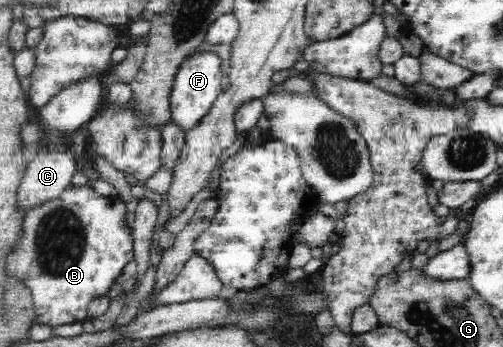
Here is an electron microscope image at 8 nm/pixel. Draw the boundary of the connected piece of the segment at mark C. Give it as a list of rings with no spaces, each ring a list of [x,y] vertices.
[[[58,152],[58,154],[34,156],[34,159],[28,162],[19,189],[16,190],[18,210],[26,214],[33,207],[39,207],[41,203],[57,199],[70,186],[70,179],[75,172],[77,171],[73,154]]]

